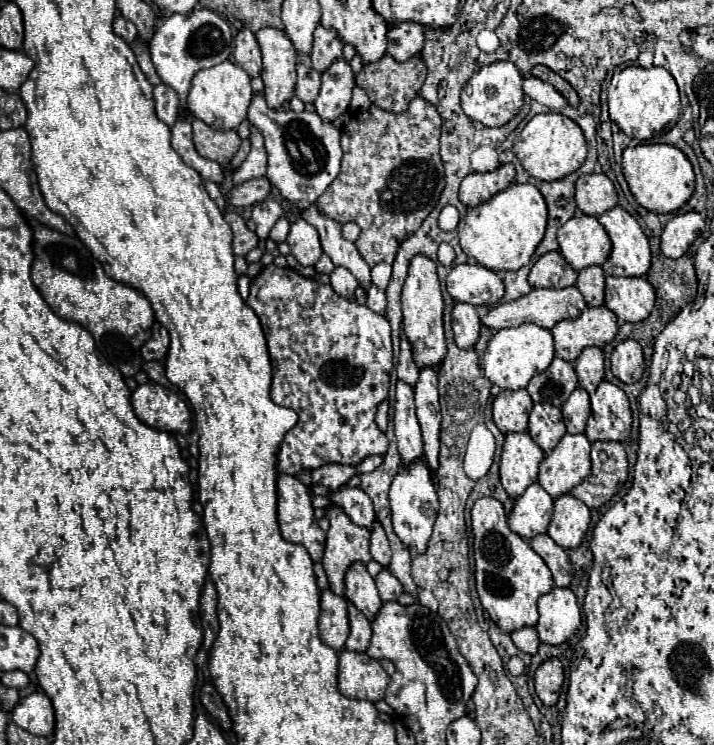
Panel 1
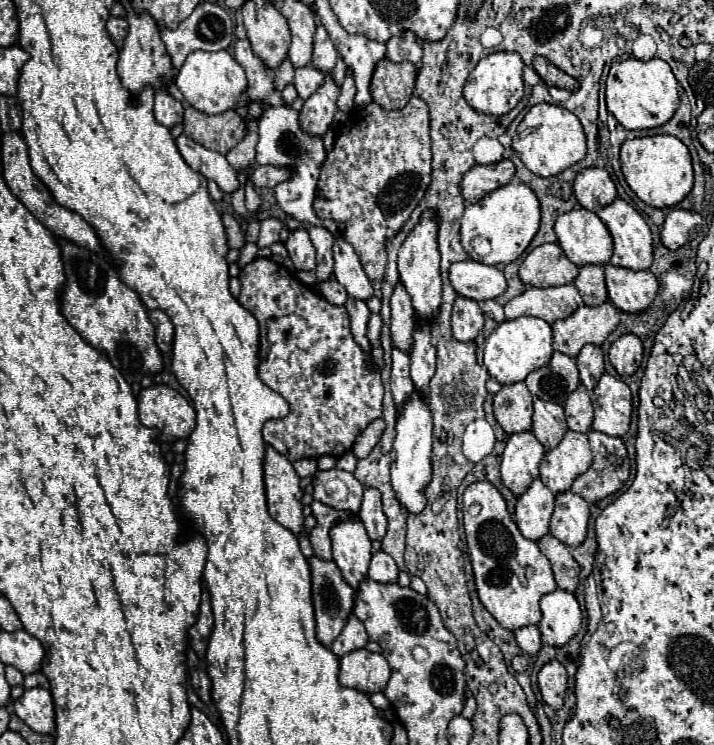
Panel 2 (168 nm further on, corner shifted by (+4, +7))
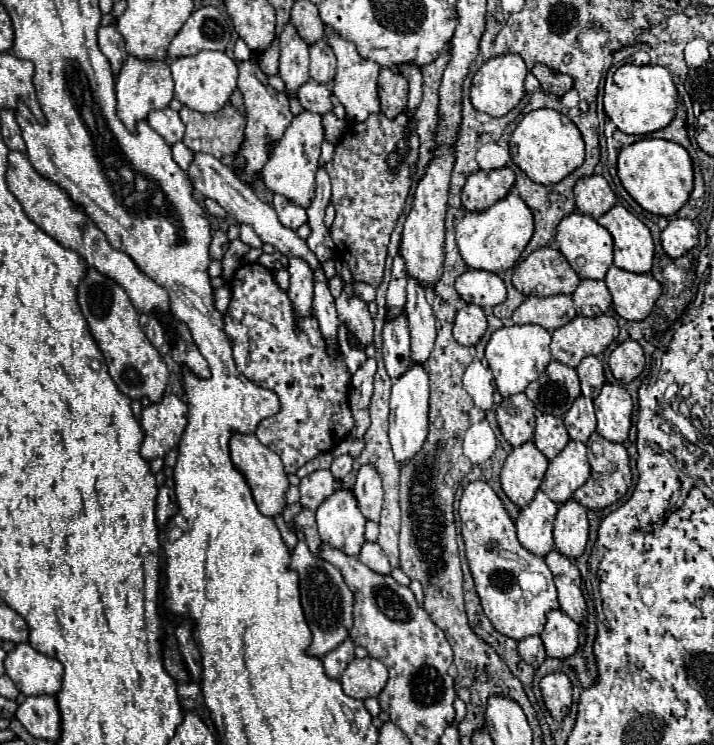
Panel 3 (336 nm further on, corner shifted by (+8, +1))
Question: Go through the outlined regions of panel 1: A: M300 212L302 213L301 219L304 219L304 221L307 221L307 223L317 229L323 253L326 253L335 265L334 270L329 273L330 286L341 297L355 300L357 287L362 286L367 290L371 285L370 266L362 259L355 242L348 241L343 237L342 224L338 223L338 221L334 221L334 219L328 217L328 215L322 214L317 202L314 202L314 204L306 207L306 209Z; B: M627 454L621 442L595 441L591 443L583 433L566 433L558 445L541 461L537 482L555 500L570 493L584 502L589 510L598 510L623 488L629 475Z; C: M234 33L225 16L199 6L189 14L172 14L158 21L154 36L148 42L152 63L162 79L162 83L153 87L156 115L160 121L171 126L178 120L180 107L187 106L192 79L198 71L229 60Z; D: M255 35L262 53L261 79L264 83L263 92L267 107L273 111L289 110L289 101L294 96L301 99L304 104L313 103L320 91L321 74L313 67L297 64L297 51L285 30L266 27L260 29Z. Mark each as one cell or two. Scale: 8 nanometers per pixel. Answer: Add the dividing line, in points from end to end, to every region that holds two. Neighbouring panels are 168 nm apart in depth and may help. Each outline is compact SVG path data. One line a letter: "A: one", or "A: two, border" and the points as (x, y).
A: two, border (335, 266), (343, 266), (357, 280), (359, 285)
B: two, border (591, 443), (589, 474), (570, 492)
C: two, border (162, 83), (167, 84), (177, 94), (181, 106)
D: two, border (297, 64), (295, 66), (295, 95)

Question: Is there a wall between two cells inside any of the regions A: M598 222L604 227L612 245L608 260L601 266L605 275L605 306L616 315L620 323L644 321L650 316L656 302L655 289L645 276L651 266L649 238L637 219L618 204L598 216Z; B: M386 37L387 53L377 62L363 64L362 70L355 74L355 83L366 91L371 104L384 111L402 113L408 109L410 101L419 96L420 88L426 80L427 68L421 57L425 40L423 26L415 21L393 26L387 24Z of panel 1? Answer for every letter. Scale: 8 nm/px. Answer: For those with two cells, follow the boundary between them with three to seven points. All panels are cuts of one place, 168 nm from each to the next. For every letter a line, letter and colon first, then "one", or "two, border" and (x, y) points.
A: two, border (605, 276), (625, 275), (644, 276)
B: two, border (387, 53), (391, 54), (398, 61), (403, 61), (416, 53), (420, 54)

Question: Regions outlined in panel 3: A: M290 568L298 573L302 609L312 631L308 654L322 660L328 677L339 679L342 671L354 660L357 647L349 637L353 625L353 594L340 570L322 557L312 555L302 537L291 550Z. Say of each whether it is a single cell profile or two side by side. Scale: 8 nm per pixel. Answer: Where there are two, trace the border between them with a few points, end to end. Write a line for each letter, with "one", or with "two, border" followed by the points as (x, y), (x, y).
A: two, border (349, 637), (346, 637), (320, 658)

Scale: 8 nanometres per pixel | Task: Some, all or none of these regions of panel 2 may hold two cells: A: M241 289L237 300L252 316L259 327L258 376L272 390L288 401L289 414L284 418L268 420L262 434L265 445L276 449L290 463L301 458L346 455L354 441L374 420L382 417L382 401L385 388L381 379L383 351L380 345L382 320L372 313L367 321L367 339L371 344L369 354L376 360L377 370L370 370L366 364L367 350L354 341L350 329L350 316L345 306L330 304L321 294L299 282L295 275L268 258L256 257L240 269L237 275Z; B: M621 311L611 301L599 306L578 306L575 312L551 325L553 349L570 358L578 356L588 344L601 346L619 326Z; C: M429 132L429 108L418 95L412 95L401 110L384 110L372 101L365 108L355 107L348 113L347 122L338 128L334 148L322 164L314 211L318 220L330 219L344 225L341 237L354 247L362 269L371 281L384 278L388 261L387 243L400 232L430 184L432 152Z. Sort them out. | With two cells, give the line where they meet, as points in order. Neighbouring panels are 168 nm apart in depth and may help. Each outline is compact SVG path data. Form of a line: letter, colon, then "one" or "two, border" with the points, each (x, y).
A: one
B: one
C: one

